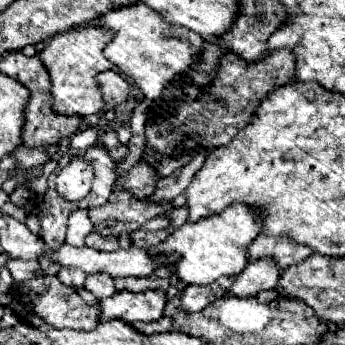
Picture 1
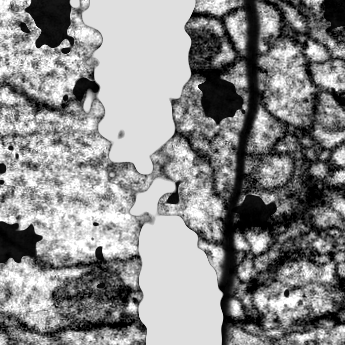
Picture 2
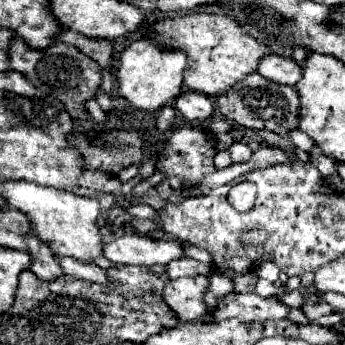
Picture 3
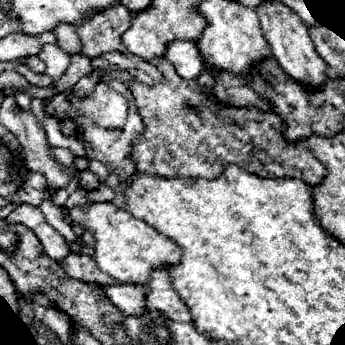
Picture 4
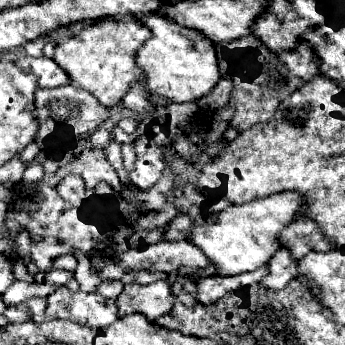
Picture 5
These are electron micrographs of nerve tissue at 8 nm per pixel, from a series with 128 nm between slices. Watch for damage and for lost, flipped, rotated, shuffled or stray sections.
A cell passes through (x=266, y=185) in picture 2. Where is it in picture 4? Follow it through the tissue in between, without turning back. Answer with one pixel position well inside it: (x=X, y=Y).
(x=187, y=132)

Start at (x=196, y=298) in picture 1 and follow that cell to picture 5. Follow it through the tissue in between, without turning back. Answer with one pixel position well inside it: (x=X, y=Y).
(x=210, y=290)

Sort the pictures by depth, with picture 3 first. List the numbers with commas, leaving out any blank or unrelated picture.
3, 5, 1, 4, 2

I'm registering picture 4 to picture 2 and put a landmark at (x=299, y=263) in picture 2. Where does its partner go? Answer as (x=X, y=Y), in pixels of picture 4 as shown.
(x=5, y=132)

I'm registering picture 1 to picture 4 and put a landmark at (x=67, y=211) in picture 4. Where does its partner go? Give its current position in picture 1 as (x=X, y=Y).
(x=127, y=275)

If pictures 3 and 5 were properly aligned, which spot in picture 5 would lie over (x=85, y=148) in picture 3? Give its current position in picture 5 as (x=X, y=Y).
(x=259, y=148)

